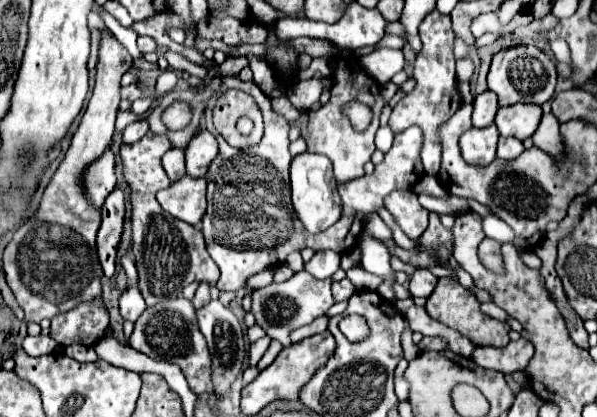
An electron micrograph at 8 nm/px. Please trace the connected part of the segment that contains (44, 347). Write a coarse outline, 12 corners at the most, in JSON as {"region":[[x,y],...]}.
{"region":[[28,335],[24,351],[32,357],[50,355],[58,349],[48,335]]}

